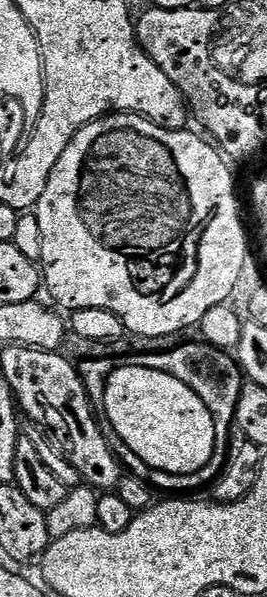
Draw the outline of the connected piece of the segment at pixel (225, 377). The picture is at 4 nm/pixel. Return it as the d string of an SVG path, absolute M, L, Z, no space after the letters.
M201 339L189 341L186 345L176 347L167 353L147 353L144 363L150 369L164 371L176 379L180 379L204 403L214 414L214 426L216 427L216 447L214 448L213 468L222 471L226 468L226 456L230 450L230 435L236 426L234 416L236 415L236 403L240 403L240 391L244 384L244 374L235 358L225 349L217 349L215 345L207 345Z

